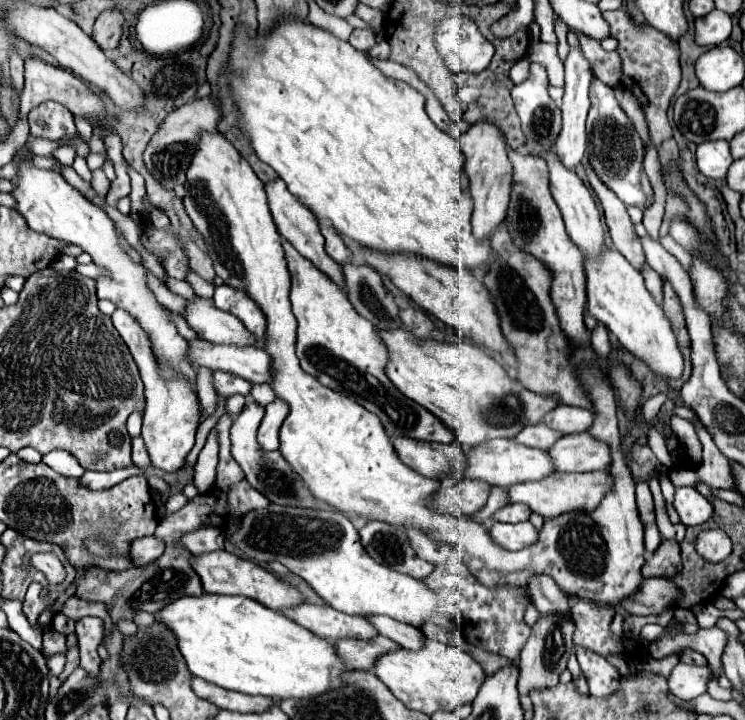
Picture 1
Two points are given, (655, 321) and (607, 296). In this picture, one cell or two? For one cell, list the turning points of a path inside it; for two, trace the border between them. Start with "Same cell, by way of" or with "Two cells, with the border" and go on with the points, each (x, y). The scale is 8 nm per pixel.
Same cell, by way of (630, 312)

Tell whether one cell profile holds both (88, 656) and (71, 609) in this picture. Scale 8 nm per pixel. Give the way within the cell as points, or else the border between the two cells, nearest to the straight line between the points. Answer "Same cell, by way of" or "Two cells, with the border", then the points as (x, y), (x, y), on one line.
Two cells, with the border (76, 621), (80, 621), (80, 619), (83, 619), (84, 617), (99, 617), (99, 619), (102, 619), (104, 623), (105, 636)

